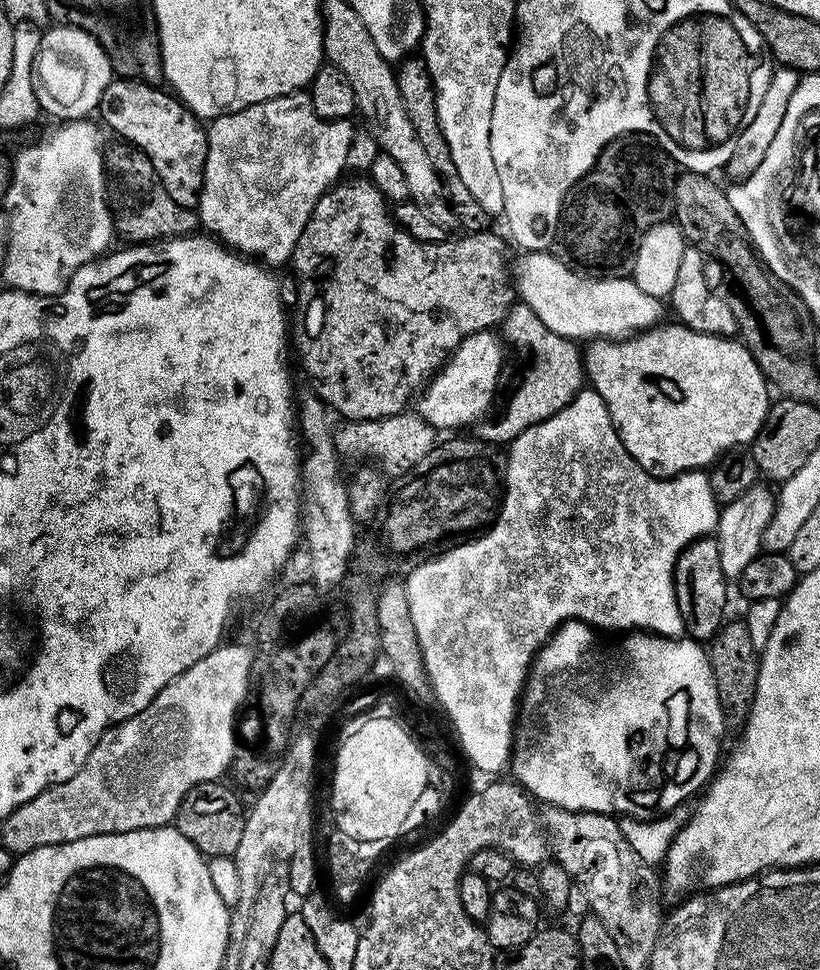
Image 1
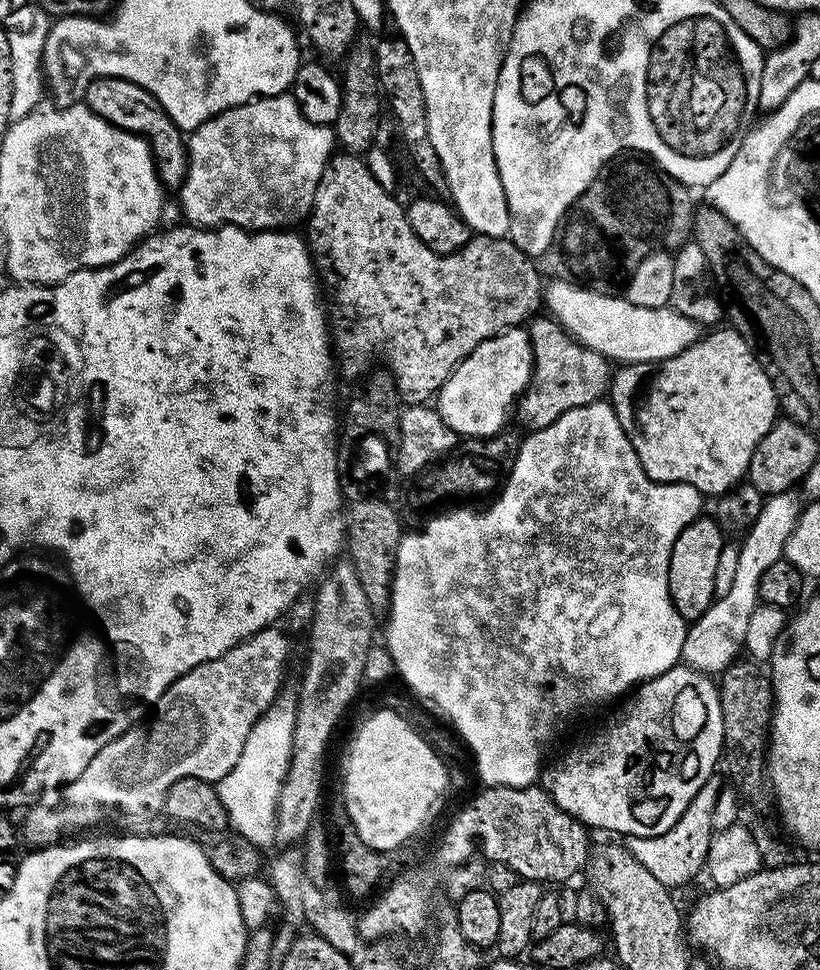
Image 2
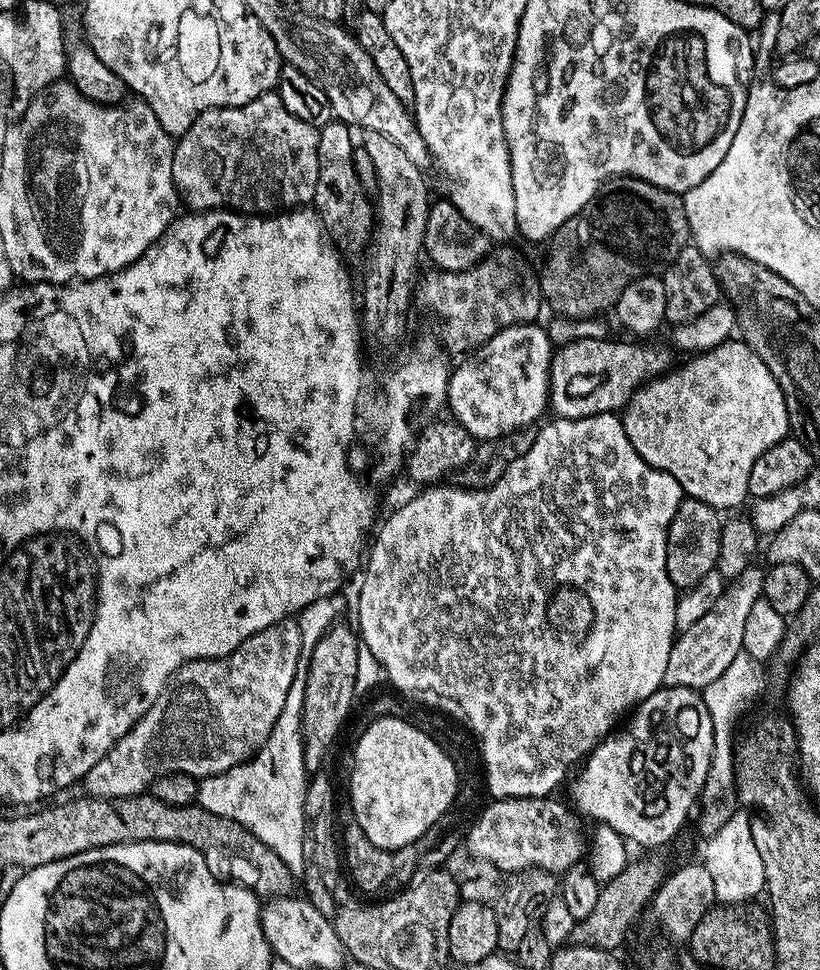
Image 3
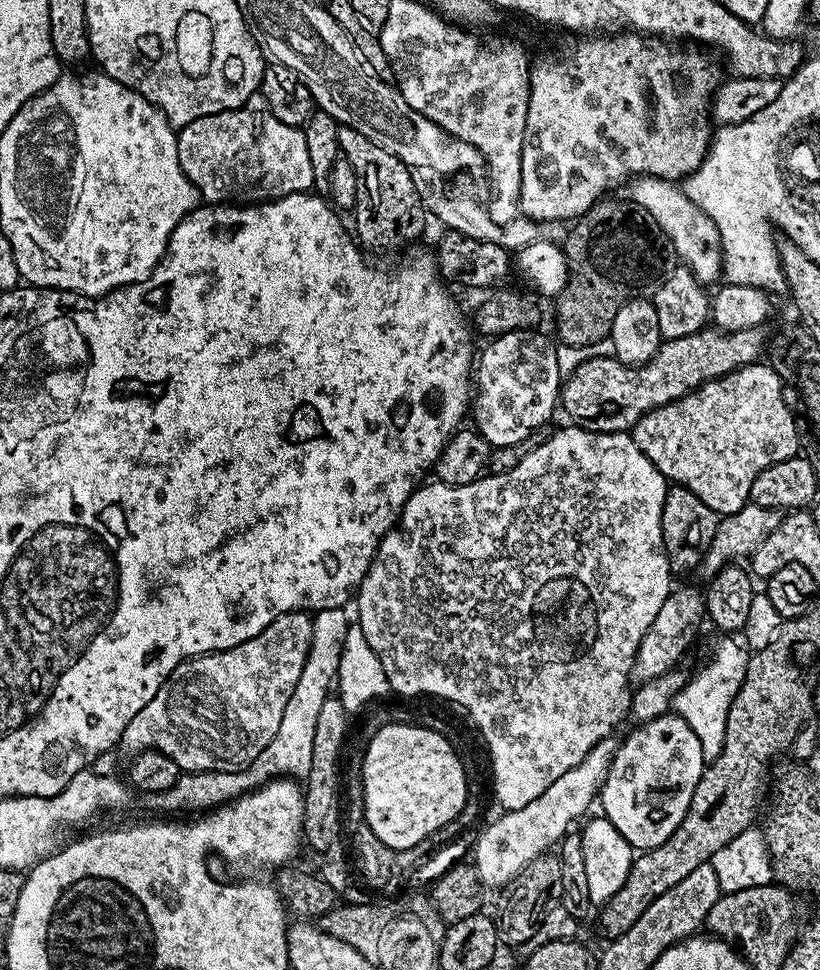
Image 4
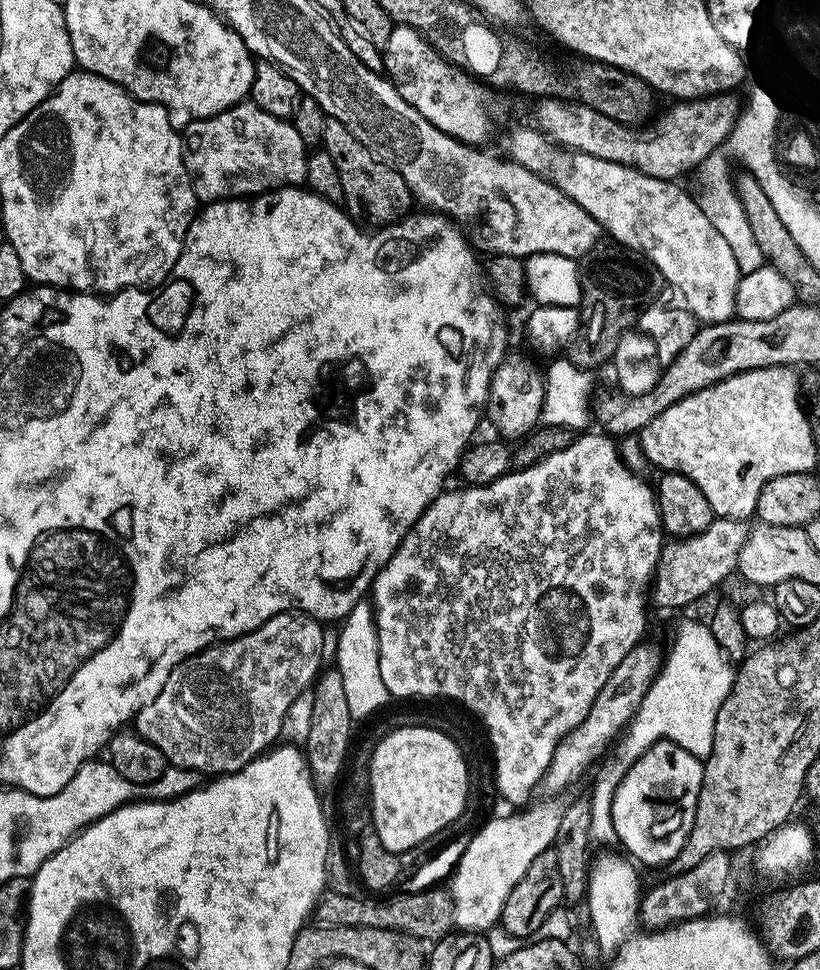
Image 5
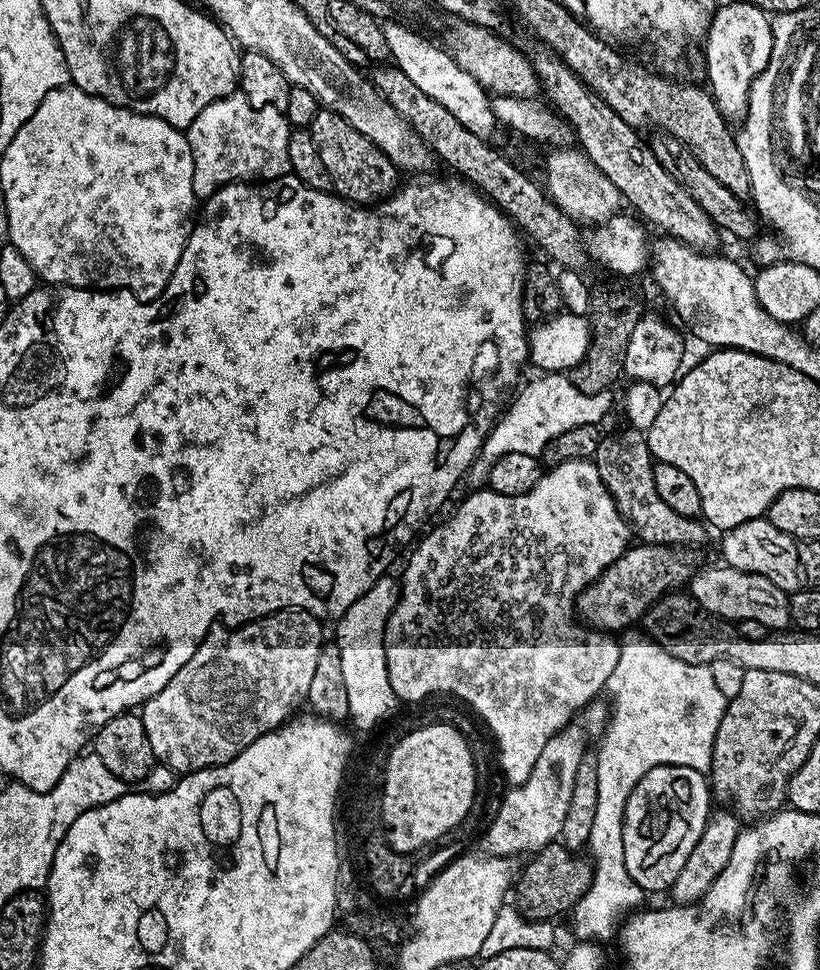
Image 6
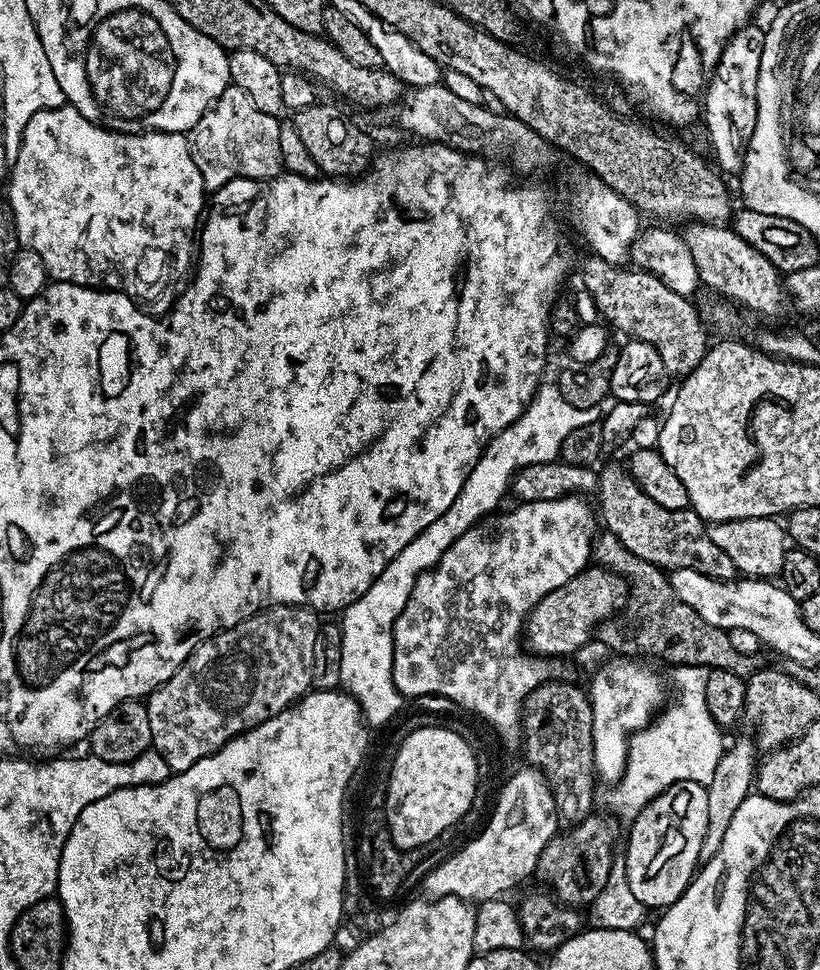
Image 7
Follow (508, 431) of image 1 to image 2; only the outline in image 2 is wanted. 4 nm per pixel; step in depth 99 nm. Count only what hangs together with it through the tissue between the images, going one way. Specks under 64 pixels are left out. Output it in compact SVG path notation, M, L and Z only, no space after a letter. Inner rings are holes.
M548 314L537 315L527 325L526 331L532 343L532 380L520 395L514 408L515 419L517 416L525 424L525 429L535 430L548 427L568 410L605 399L610 388L610 362L605 356L572 339Z

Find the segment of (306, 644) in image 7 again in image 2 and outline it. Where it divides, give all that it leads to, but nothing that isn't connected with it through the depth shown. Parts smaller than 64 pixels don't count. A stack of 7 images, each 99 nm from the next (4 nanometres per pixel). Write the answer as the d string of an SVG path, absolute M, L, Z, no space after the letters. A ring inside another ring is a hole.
M276 626L263 628L222 654L222 658L214 658L182 674L182 678L164 691L147 719L133 724L118 738L106 742L106 746L90 758L90 766L86 766L78 778L61 784L59 788L39 793L35 801L37 804L24 816L23 837L25 834L34 846L55 846L71 837L68 836L71 832L92 828L119 816L141 818L159 813L164 807L164 797L178 778L202 778L215 782L230 774L230 770L234 770L234 762L238 762L238 754L242 754L242 746L246 746L246 738L254 722L272 705L282 687L280 679L284 676L284 663L288 660L288 640L278 629Z

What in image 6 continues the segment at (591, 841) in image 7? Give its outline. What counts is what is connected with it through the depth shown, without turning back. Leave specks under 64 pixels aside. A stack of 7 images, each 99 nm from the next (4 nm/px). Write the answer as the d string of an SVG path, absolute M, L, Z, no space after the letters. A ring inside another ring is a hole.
M553 842L545 845L544 848L540 849L531 857L533 858L532 861L529 862L528 865L525 866L524 869L519 869L518 872L518 879L515 881L514 884L514 896L516 892L516 900L514 900L514 907L517 909L517 911L520 912L521 917L527 921L555 921L557 919L556 916L560 916L563 914L571 913L572 907L578 902L578 898L582 898L582 894L586 894L586 890L590 886L590 882L592 881L592 866L591 863L587 859L583 860L583 855L577 854L569 850L568 848L564 847L563 844L559 842Z

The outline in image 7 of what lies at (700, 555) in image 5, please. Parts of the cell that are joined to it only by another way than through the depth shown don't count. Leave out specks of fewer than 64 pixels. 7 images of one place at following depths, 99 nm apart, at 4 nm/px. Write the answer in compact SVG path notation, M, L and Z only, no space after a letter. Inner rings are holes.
M599 566L585 568L574 578L570 578L566 586L550 590L546 598L542 598L532 607L526 621L527 647L537 655L550 658L568 656L572 651L580 650L585 643L593 639L601 622L616 615L627 594L628 586L620 573Z

